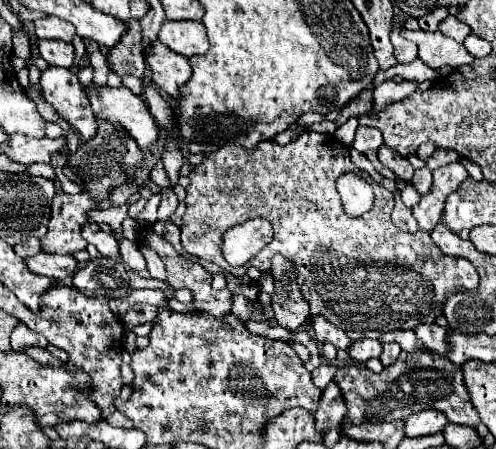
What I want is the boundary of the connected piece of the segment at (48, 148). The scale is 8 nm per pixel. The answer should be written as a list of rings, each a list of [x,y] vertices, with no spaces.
[[[20,133],[12,135],[10,145],[4,145],[4,155],[12,157],[16,163],[50,163],[54,153],[64,151],[66,147],[58,147],[58,139],[32,139]]]

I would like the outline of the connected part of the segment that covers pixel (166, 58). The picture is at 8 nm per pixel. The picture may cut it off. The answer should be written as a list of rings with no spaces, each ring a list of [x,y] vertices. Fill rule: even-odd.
[[[160,41],[152,43],[146,63],[152,69],[152,81],[166,97],[178,99],[180,85],[184,85],[192,77],[192,67],[186,57],[174,53],[170,47],[162,45]]]

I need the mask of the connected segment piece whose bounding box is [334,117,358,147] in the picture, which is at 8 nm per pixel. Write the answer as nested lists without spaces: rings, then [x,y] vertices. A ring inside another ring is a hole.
[[[352,117],[352,119],[348,119],[348,123],[344,123],[344,125],[340,125],[340,127],[336,129],[334,137],[336,137],[340,143],[344,143],[346,147],[350,147],[350,143],[352,143],[352,139],[354,139],[356,127],[358,127],[358,119]]]

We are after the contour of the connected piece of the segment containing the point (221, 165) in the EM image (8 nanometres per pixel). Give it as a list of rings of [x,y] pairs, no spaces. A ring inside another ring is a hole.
[[[306,131],[306,133],[300,133],[298,139],[292,141],[292,143],[288,143],[288,145],[278,145],[278,143],[274,143],[274,141],[264,141],[262,145],[258,145],[258,147],[254,147],[254,149],[244,149],[244,147],[238,147],[236,143],[228,143],[228,145],[220,147],[216,153],[208,155],[206,161],[204,161],[202,165],[194,167],[194,169],[190,171],[190,175],[188,175],[188,177],[190,177],[190,185],[186,187],[186,213],[184,213],[182,223],[180,223],[180,241],[182,241],[182,249],[184,249],[188,255],[192,255],[192,257],[198,257],[198,259],[206,259],[206,261],[210,261],[210,263],[216,263],[216,265],[222,267],[224,271],[234,271],[234,267],[230,267],[230,265],[224,261],[222,251],[220,251],[224,231],[228,231],[230,227],[234,227],[234,225],[238,225],[238,223],[244,223],[244,221],[248,221],[248,219],[254,219],[254,217],[268,219],[268,221],[272,223],[272,227],[274,227],[274,237],[272,237],[272,241],[270,241],[254,259],[250,259],[248,265],[244,265],[242,269],[236,267],[236,275],[244,275],[248,267],[256,267],[258,271],[270,271],[270,259],[272,259],[272,255],[282,253],[286,259],[294,261],[294,265],[296,265],[296,271],[298,271],[298,285],[300,285],[300,291],[302,291],[304,299],[310,303],[310,315],[312,315],[312,317],[314,317],[314,315],[326,317],[326,319],[328,319],[330,323],[334,323],[336,327],[342,327],[342,329],[346,331],[346,335],[348,335],[350,339],[354,339],[354,341],[356,341],[356,339],[362,339],[362,337],[380,339],[386,331],[394,331],[394,329],[398,329],[398,327],[402,327],[402,329],[416,329],[420,323],[434,323],[434,321],[442,315],[444,303],[446,303],[446,299],[450,299],[450,295],[460,293],[460,291],[472,291],[474,287],[478,287],[480,277],[478,277],[478,273],[476,273],[476,267],[474,267],[470,261],[466,261],[466,259],[462,259],[462,257],[452,257],[452,255],[442,253],[442,251],[436,247],[436,243],[432,243],[432,237],[430,237],[430,233],[426,233],[426,231],[418,231],[418,233],[412,235],[412,233],[404,233],[404,231],[400,231],[400,229],[396,229],[396,227],[392,225],[392,221],[390,221],[390,211],[394,209],[394,195],[392,195],[388,189],[384,189],[382,185],[376,183],[376,201],[374,201],[374,205],[372,205],[372,209],[370,209],[368,213],[364,213],[364,215],[360,215],[360,217],[348,215],[348,213],[344,211],[342,201],[340,201],[340,195],[338,195],[338,191],[336,191],[336,179],[338,179],[342,173],[346,173],[346,171],[354,171],[354,173],[362,175],[366,181],[370,181],[370,175],[368,175],[366,171],[356,169],[356,167],[350,163],[350,153],[348,153],[348,149],[342,147],[340,143],[332,143],[332,141],[330,141],[330,135],[324,135],[324,133],[308,133],[308,131]]]

